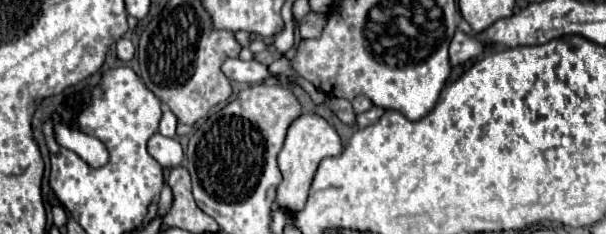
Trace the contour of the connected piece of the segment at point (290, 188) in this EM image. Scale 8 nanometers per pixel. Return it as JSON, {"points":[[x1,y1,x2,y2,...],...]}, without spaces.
{"points":[[301,113,287,131,285,137,285,145,279,153,279,169,283,173,283,181,277,189,277,205,287,207,291,211,299,211,303,209,305,201,307,201,307,189,311,187,313,175,321,163,323,157,335,157,343,151,341,139,337,135,337,131,333,129,333,125,329,121,325,121,321,115,317,113]]}

